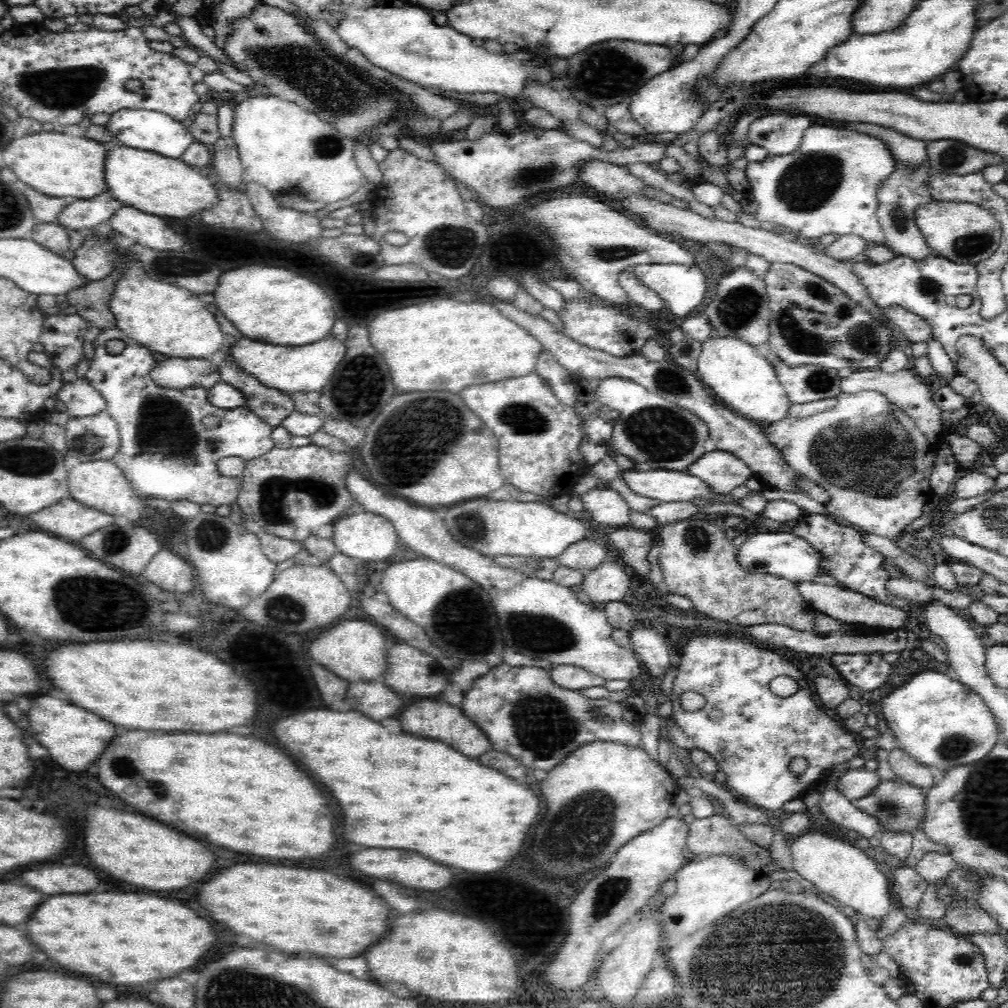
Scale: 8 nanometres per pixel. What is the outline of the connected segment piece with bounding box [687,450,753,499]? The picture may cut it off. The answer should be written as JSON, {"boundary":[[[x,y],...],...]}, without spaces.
{"boundary":[[[714,450],[705,452],[688,468],[688,473],[702,480],[714,496],[728,499],[734,488],[744,485],[753,476],[746,463],[734,453]]]}

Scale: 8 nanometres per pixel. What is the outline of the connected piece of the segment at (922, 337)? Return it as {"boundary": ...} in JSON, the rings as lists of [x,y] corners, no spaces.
{"boundary":[[[898,305],[882,310],[888,321],[904,332],[911,343],[927,343],[932,338],[931,326],[921,317]]]}

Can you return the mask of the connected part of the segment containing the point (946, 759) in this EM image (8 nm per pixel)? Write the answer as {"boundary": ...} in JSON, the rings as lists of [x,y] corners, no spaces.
{"boundary":[[[922,672],[896,688],[882,700],[882,714],[894,732],[899,749],[914,756],[920,764],[945,771],[988,756],[1000,733],[982,698],[968,691],[952,674],[946,676],[940,672]]]}

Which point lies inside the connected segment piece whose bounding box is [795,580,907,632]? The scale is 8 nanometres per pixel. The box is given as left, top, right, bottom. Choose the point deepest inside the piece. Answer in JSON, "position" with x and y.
{"position":[845,605]}

